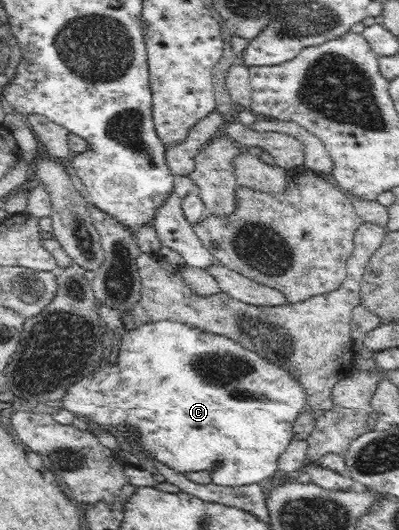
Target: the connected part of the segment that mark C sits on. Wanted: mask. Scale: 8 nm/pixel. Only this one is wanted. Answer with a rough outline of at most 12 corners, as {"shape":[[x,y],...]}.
{"shape":[[149,322],[64,412],[184,474],[274,476],[307,396],[236,341]]}

